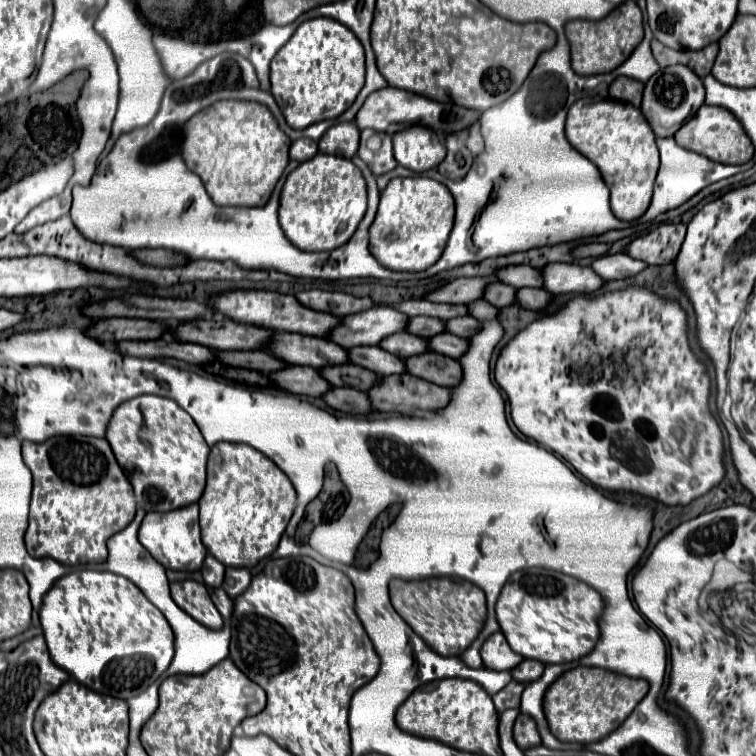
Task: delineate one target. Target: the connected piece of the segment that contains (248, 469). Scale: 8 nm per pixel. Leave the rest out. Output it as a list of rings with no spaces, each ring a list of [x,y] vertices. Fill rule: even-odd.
[[[218,442],[212,446],[210,458],[208,458],[208,478],[204,494],[198,500],[200,506],[200,528],[202,528],[202,542],[206,550],[218,558],[224,566],[254,566],[264,556],[272,554],[280,542],[280,536],[284,534],[288,520],[296,506],[296,492],[292,482],[286,478],[286,474],[262,452],[246,446],[246,444],[234,444],[234,442]],[[214,456],[222,456],[222,464],[216,466],[212,460]]]

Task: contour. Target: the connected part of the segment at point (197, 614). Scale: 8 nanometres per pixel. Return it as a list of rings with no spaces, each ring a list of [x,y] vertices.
[[[196,580],[172,582],[170,590],[172,590],[174,602],[186,614],[190,614],[194,620],[198,620],[200,624],[204,624],[204,626],[208,626],[212,630],[222,628],[222,616],[216,610],[208,588],[202,582],[196,582]]]

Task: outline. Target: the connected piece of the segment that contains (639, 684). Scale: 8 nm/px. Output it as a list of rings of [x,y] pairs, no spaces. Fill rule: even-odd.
[[[576,666],[550,684],[544,694],[544,714],[550,732],[560,742],[598,742],[628,718],[628,714],[646,696],[646,692],[648,682],[642,678],[630,678],[600,668]]]

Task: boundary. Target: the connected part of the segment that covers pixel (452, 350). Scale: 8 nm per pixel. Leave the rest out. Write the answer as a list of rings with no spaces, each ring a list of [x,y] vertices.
[[[442,332],[442,336],[432,336],[430,338],[430,350],[442,352],[446,356],[462,356],[466,350],[466,338],[458,338],[454,334]]]

